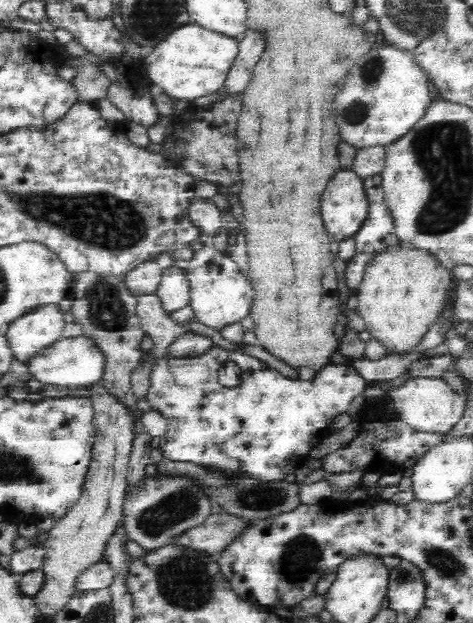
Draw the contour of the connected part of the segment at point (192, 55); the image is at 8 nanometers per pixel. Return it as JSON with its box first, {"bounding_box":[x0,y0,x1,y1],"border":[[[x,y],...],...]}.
{"bounding_box":[141,21,240,103],"border":[[[190,21],[184,23],[165,35],[163,40],[154,47],[152,53],[141,62],[141,65],[146,66],[148,76],[152,78],[154,86],[160,86],[164,93],[169,96],[174,96],[178,99],[187,99],[192,103],[197,97],[214,93],[223,86],[226,74],[232,67],[236,57],[240,51],[240,40],[234,36],[226,35],[224,32],[216,32],[208,28],[200,26],[200,24]]]}

